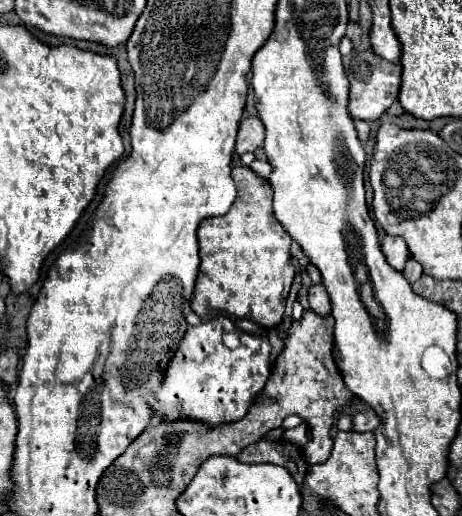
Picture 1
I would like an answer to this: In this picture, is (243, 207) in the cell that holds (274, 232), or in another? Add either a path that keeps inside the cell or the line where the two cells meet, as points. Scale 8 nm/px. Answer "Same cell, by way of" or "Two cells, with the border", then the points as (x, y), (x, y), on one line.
Same cell, by way of (260, 215)

